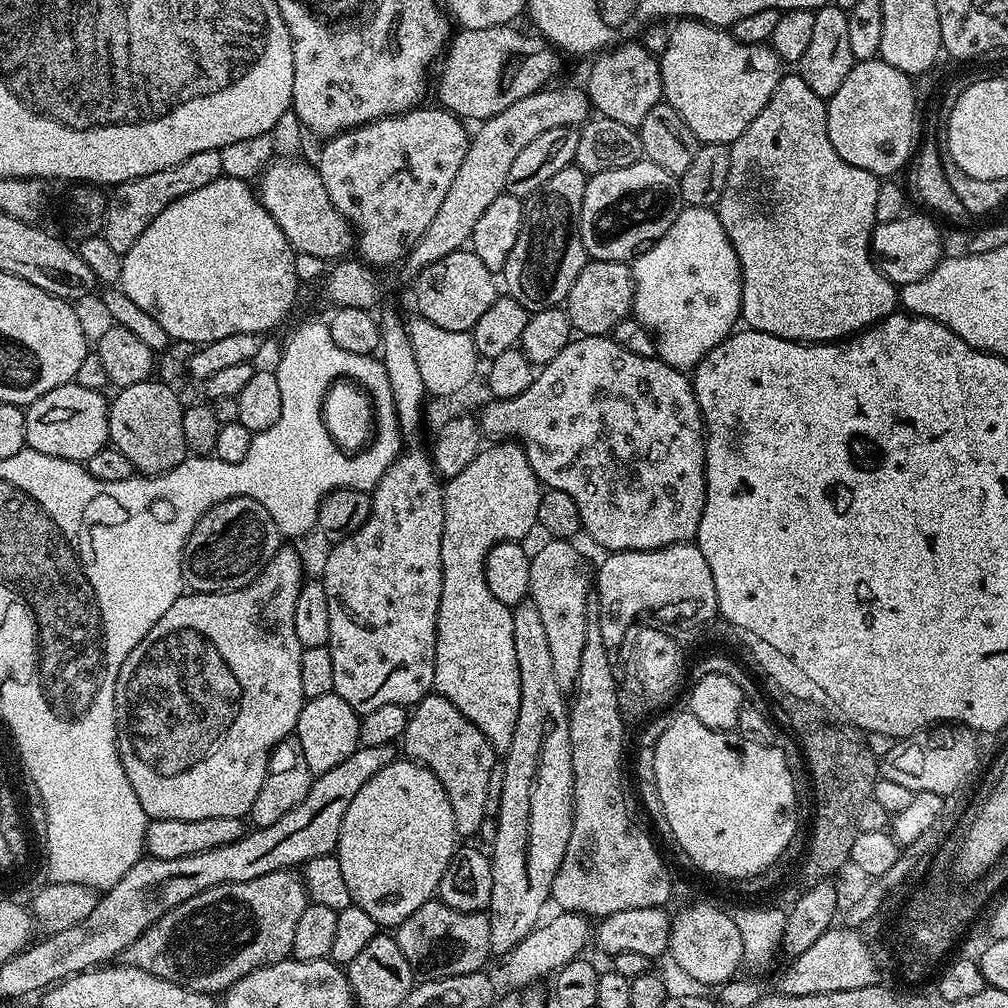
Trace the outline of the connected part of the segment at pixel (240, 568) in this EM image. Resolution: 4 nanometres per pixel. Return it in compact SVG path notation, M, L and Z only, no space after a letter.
M249 496L218 502L206 514L202 514L184 547L180 569L185 585L192 592L232 592L235 588L244 588L260 575L260 571L272 561L281 546L280 531L274 518L270 518L266 506L254 502L254 498Z

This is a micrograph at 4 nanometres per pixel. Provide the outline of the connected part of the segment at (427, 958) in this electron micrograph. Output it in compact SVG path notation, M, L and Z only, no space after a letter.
M427 900L406 922L395 929L394 935L406 962L421 977L437 980L443 976L461 976L481 971L493 955L490 944L490 922L483 912L459 912L446 906L443 900Z

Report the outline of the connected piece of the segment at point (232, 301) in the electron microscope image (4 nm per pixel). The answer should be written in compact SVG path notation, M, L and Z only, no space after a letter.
M223 175L170 202L142 230L138 242L123 253L119 287L146 314L154 317L173 341L185 340L191 346L199 346L218 338L230 338L230 334L265 334L276 327L296 300L296 260L298 256L292 244L282 234L278 222L270 218L253 185Z

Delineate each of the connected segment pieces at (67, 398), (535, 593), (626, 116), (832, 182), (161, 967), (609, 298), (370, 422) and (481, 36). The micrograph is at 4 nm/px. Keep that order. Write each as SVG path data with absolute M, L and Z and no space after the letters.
M75 382L58 386L24 408L24 443L38 454L86 462L109 443L108 405L104 392L86 390L86 386Z
M548 538L545 541L537 552L531 553L528 591L534 606L538 606L538 614L546 629L558 686L572 690L576 687L578 670L582 666L582 650L586 646L586 626L590 619L588 592L590 596L594 588L594 576L591 571L588 573L588 564L572 540Z
M625 42L599 53L592 62L586 85L589 105L599 115L639 129L642 118L646 118L648 111L654 110L654 106L662 100L659 59L649 54L643 43Z
M799 74L781 75L778 86L766 102L766 106L750 122L750 126L739 138L730 145L730 174L724 187L724 193L718 205L718 215L734 250L740 259L740 273L742 274L742 306L740 314L751 331L765 332L783 340L799 340L809 343L831 343L859 334L865 328L891 316L898 308L898 288L890 283L876 267L872 259L872 229L876 227L874 205L878 199L878 186L882 183L881 177L870 174L870 170L858 170L858 166L850 166L850 162L843 160L834 150L828 133L828 105L810 86L806 86Z
M292 870L262 874L262 878L250 878L250 882L219 884L210 890L202 890L202 894L194 894L194 898L186 898L186 902L158 918L158 922L151 924L123 952L122 960L125 965L146 970L160 980L169 980L183 988L223 994L234 982L246 978L246 974L292 956L294 929L309 903L303 879Z
M589 259L578 278L574 278L574 286L570 286L566 311L580 336L608 336L618 322L629 319L632 311L631 267L618 260Z
M340 372L340 376L332 376L332 380L324 384L316 416L320 416L320 428L324 428L324 444L332 444L344 460L360 460L364 452L372 452L372 444L376 444L376 436L380 436L380 404L376 404L372 388L368 388L364 380L348 376L348 372Z
M499 24L498 26L490 26L486 30L470 30L469 28L457 31L449 39L446 45L446 51L443 53L442 59L439 61L438 69L440 68L440 73L437 74L436 80L434 76L434 96L438 99L439 107L445 108L448 112L453 112L455 116L460 117L461 120L465 122L471 122L471 120L476 120L475 122L483 122L489 120L494 114L502 114L502 110L506 110L506 106L514 106L514 102L518 102L518 98L526 98L530 94L539 92L541 88L545 87L560 72L560 59L562 59L561 53L557 49L549 46L544 37L539 34L531 34L532 36L527 36L524 32L519 32L516 26L509 26L507 24Z

